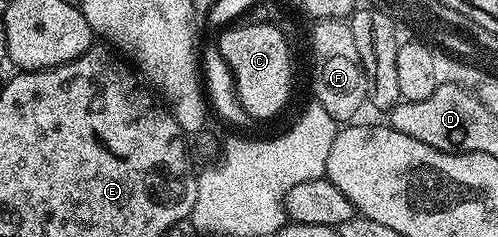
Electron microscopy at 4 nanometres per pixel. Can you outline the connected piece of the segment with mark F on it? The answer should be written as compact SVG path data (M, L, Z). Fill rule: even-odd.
M323 18L313 25L313 94L316 105L327 108L339 124L348 123L366 105L369 97L367 76L355 48L355 36L343 18Z

